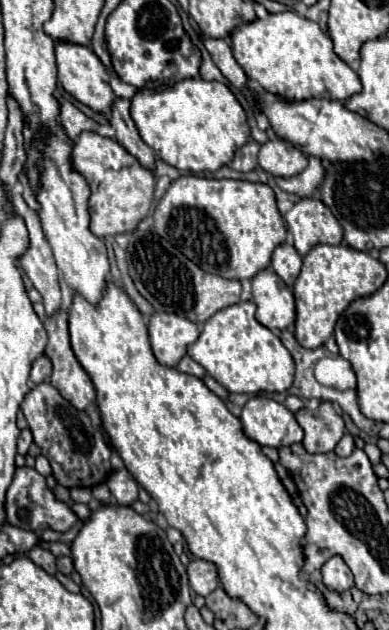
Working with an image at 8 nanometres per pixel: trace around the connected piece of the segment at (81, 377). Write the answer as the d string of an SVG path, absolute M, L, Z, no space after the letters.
M55 313L55 317L47 317L45 321L45 331L47 331L47 347L45 355L53 363L53 373L51 373L51 385L57 387L63 399L67 399L75 409L89 413L89 407L95 405L95 387L89 379L89 375L83 371L79 365L71 345L69 345L69 331L67 331L67 313Z

